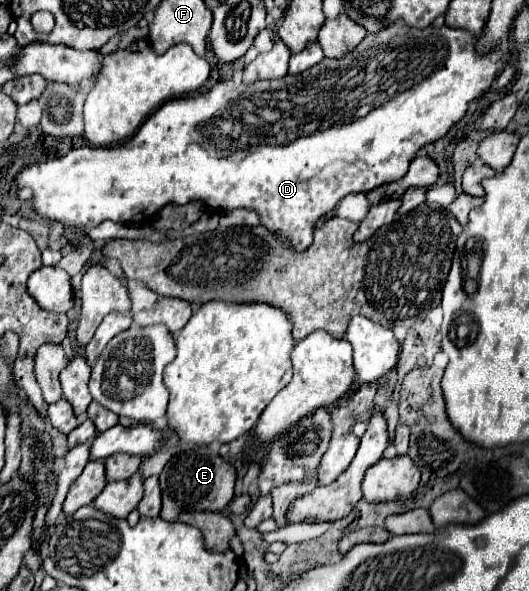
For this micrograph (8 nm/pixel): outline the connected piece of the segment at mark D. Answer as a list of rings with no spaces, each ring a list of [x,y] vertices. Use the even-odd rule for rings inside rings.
[[[402,22],[392,24],[388,28],[384,28],[380,34],[368,34],[360,46],[356,46],[350,54],[346,54],[340,60],[328,60],[324,58],[322,64],[316,64],[314,68],[298,74],[298,76],[290,76],[286,74],[284,78],[278,80],[260,80],[254,84],[240,84],[236,86],[234,82],[222,82],[216,84],[212,90],[208,90],[206,94],[196,94],[196,96],[188,96],[188,98],[176,98],[176,100],[168,100],[166,104],[162,104],[162,108],[158,108],[144,124],[142,128],[136,132],[136,136],[132,140],[128,140],[122,146],[116,148],[72,148],[68,154],[60,156],[60,158],[50,158],[44,162],[34,162],[30,166],[24,166],[18,176],[16,176],[16,186],[20,190],[28,188],[32,192],[30,204],[32,210],[48,222],[60,222],[64,226],[74,226],[76,230],[84,230],[86,226],[98,226],[104,220],[112,220],[118,224],[126,224],[126,222],[150,222],[154,218],[154,214],[166,206],[168,202],[174,204],[186,204],[192,200],[200,200],[204,202],[208,208],[212,210],[234,210],[234,208],[252,208],[260,214],[260,222],[280,234],[292,248],[296,250],[306,250],[312,244],[312,230],[314,230],[314,222],[324,216],[326,212],[330,212],[346,194],[350,192],[368,192],[376,186],[394,182],[398,178],[402,178],[408,170],[410,160],[414,158],[414,154],[428,142],[434,142],[438,138],[442,138],[452,124],[456,124],[464,112],[470,100],[482,96],[492,80],[496,78],[496,74],[504,68],[508,52],[496,48],[494,52],[486,54],[486,56],[476,56],[474,54],[474,42],[476,38],[470,36],[466,30],[454,30],[448,26],[442,28],[424,28],[424,30],[410,30],[406,28]]]

